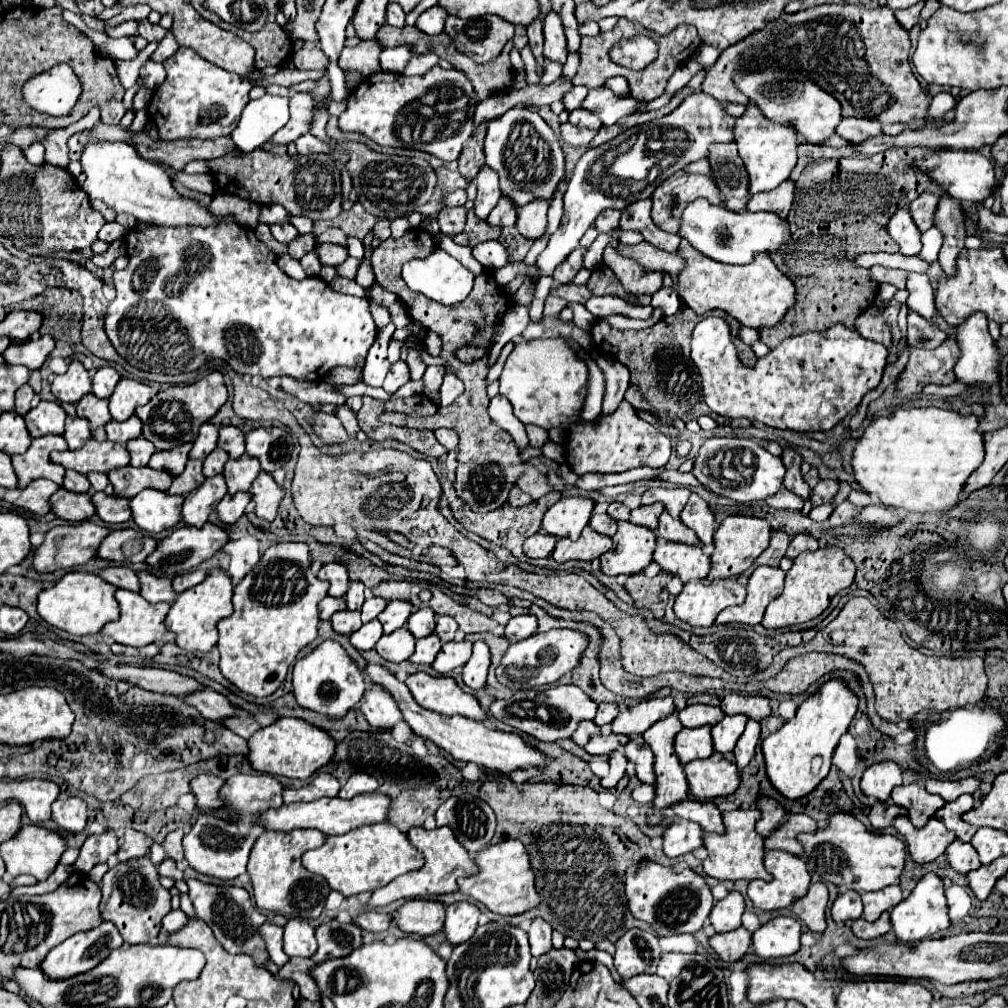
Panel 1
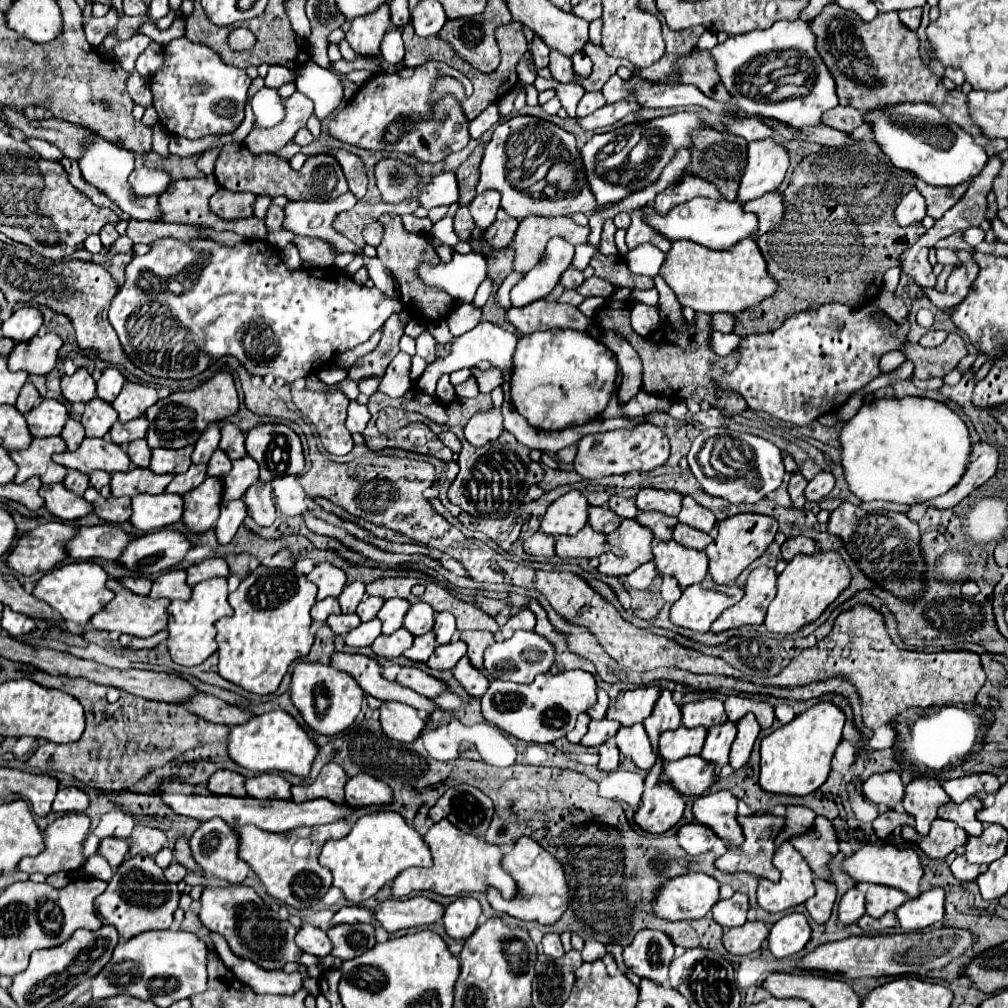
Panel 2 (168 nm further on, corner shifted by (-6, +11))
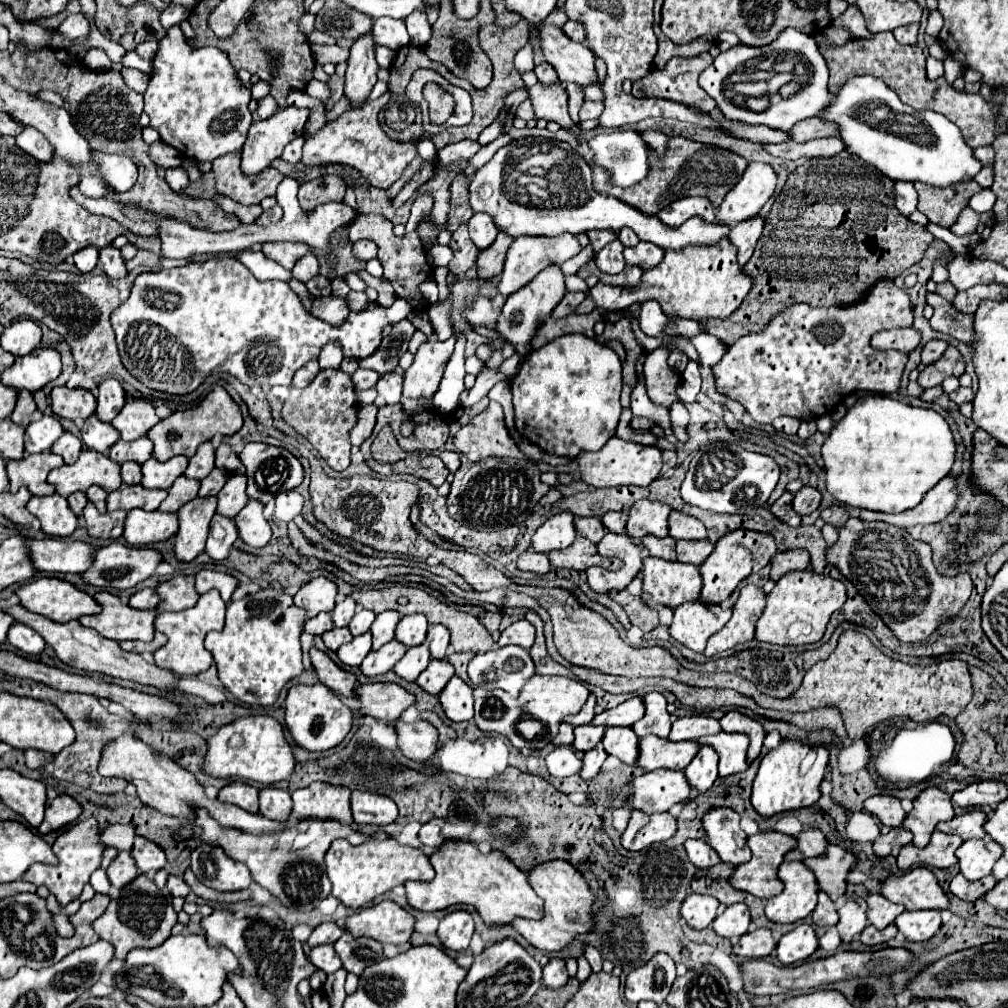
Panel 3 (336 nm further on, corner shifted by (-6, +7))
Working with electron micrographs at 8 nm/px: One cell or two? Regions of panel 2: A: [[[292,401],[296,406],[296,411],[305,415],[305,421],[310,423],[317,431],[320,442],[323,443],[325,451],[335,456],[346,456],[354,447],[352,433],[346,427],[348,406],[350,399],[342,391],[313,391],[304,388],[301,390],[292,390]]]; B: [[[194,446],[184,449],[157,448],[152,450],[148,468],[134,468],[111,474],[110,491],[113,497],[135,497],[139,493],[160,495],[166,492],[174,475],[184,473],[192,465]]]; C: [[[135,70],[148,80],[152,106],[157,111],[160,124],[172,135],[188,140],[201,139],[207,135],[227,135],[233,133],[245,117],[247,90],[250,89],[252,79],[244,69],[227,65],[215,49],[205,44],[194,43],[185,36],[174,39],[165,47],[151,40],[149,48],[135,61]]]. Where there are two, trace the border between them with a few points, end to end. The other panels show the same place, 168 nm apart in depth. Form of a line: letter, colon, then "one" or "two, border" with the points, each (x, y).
A: one
B: two, border (147, 468), (158, 474), (169, 473), (172, 476)
C: two, border (163, 47), (163, 62), (148, 80)

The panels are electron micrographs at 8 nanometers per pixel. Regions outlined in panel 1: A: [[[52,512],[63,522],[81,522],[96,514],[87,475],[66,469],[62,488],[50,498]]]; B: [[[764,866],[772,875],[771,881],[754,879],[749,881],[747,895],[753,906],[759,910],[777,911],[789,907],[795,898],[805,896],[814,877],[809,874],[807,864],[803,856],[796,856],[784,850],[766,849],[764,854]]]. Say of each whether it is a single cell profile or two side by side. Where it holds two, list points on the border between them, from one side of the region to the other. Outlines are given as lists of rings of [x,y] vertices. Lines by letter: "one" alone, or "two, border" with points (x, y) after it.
A: two, border (62, 488), (64, 487), (70, 491), (90, 492)
B: one

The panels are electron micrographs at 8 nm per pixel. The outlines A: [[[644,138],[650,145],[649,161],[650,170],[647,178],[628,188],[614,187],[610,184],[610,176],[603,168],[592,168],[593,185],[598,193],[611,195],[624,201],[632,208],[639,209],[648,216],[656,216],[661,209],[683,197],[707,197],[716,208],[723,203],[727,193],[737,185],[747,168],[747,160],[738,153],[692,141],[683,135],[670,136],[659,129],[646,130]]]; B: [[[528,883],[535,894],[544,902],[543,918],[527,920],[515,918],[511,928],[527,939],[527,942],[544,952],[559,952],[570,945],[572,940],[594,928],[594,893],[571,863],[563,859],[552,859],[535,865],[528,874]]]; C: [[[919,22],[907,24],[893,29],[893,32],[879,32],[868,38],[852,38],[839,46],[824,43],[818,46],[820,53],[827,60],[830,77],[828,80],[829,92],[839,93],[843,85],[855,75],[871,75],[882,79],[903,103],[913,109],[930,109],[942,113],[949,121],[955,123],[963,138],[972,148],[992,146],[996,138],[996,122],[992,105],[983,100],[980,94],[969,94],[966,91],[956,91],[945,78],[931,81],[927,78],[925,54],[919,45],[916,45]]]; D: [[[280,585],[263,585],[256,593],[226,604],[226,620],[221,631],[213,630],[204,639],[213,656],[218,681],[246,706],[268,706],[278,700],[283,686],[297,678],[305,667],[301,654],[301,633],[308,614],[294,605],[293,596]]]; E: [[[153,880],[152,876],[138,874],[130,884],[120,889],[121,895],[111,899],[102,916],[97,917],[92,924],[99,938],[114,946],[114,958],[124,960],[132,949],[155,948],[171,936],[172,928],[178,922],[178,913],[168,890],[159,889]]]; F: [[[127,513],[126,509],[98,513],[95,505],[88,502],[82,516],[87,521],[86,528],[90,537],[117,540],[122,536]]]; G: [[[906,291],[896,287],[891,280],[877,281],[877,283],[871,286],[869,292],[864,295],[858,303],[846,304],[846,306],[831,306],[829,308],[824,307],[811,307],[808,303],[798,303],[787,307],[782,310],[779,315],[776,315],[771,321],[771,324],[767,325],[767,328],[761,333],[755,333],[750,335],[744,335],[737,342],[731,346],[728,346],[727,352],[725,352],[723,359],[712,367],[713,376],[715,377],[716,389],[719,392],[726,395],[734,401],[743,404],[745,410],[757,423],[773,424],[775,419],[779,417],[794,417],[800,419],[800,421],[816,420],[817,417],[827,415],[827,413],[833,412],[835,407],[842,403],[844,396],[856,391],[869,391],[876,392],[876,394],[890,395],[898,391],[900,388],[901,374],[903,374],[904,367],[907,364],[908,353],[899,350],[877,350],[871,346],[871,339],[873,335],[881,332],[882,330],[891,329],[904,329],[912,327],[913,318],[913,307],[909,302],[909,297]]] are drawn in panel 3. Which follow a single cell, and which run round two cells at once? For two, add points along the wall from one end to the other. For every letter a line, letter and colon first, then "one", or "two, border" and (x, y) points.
A: two, border (671, 136), (662, 157), (658, 157), (650, 149)
B: one
C: two, border (893, 32), (892, 35), (901, 44), (914, 44)
D: one
E: one
F: one
G: one

